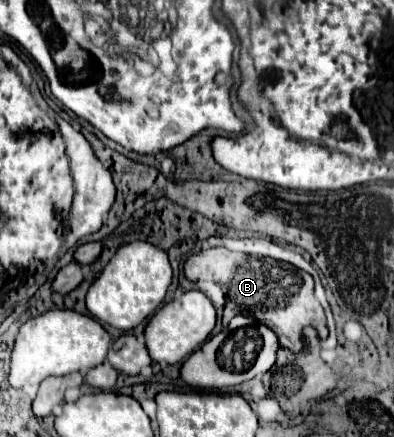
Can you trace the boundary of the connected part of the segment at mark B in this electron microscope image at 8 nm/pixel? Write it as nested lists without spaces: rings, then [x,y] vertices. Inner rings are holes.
[[[224,247],[204,249],[198,255],[190,255],[184,273],[190,281],[218,281],[226,295],[224,323],[228,323],[234,315],[244,313],[252,315],[256,321],[268,325],[276,335],[282,347],[292,353],[302,351],[302,329],[314,327],[320,339],[328,337],[326,317],[320,303],[314,299],[314,281],[312,275],[292,267],[290,263],[276,261],[270,257],[252,257],[244,253],[234,253]]]

